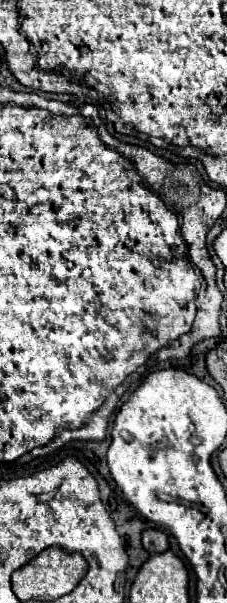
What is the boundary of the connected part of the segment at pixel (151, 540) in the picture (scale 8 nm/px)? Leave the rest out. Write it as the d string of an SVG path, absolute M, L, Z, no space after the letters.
M144 530L142 532L142 546L154 554L154 552L164 552L168 550L168 538L160 530Z

